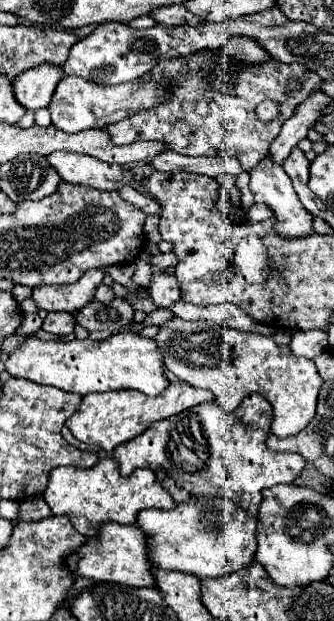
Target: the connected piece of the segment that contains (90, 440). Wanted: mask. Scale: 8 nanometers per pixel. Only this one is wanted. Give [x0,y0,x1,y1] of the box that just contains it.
[66,383,214,453]

